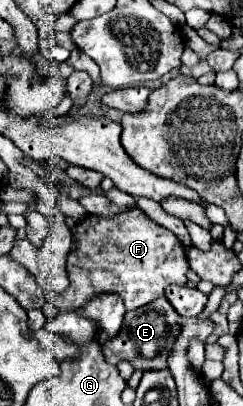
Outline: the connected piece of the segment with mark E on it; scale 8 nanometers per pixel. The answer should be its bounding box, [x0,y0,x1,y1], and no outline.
[104,297,178,371]

